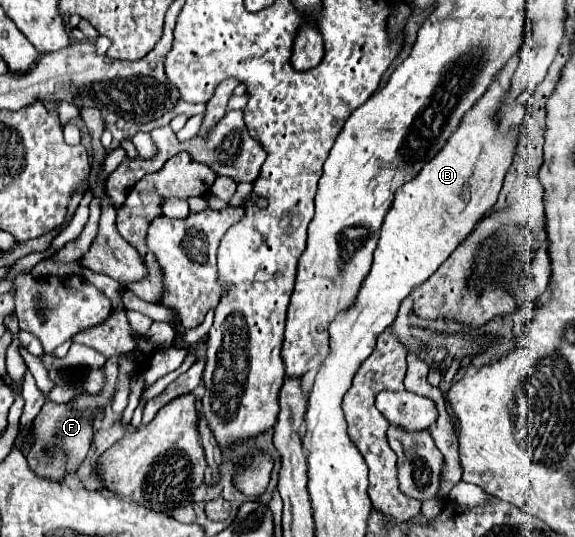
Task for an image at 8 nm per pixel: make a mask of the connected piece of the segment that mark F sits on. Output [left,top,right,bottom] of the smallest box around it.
[27,356,119,480]

